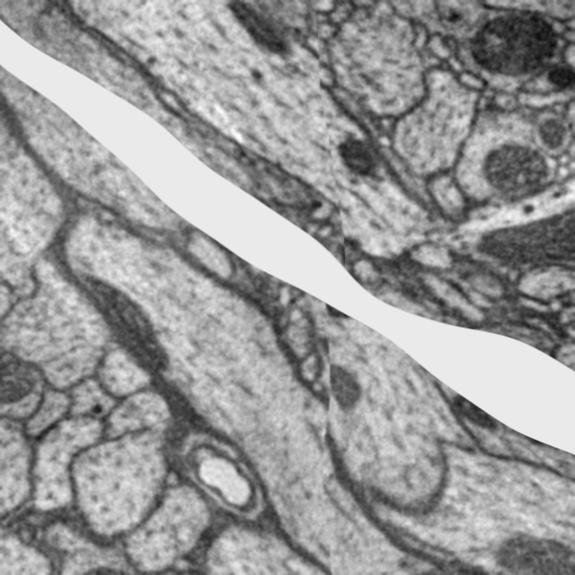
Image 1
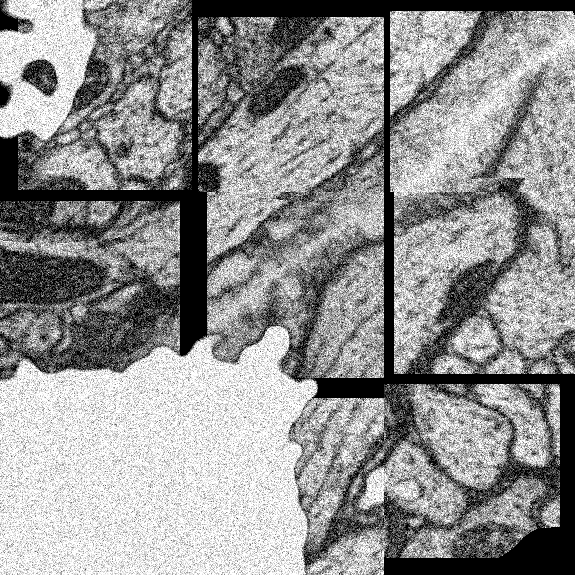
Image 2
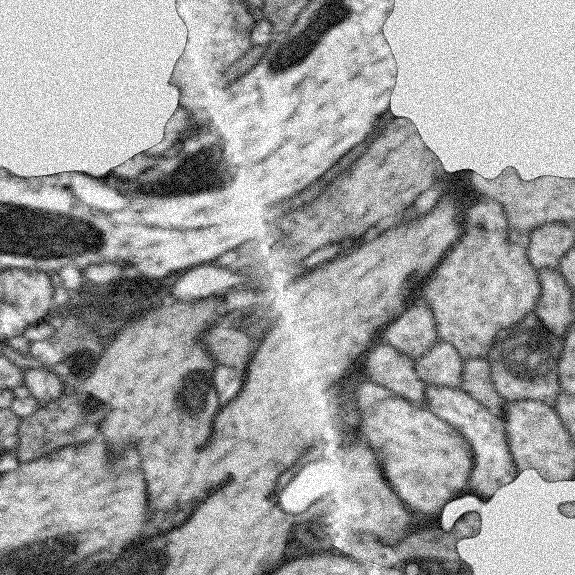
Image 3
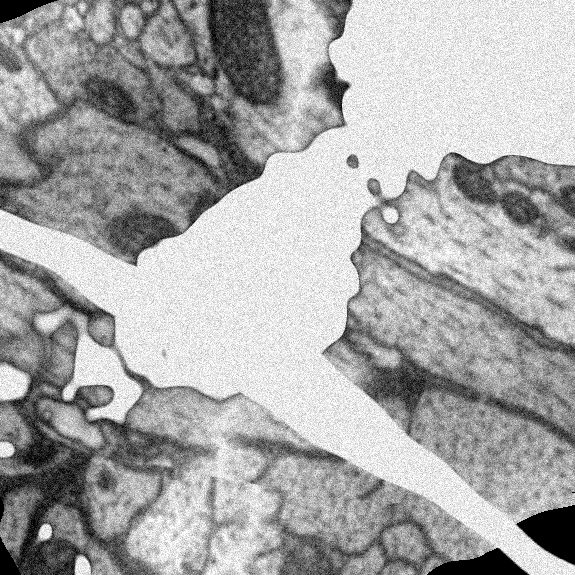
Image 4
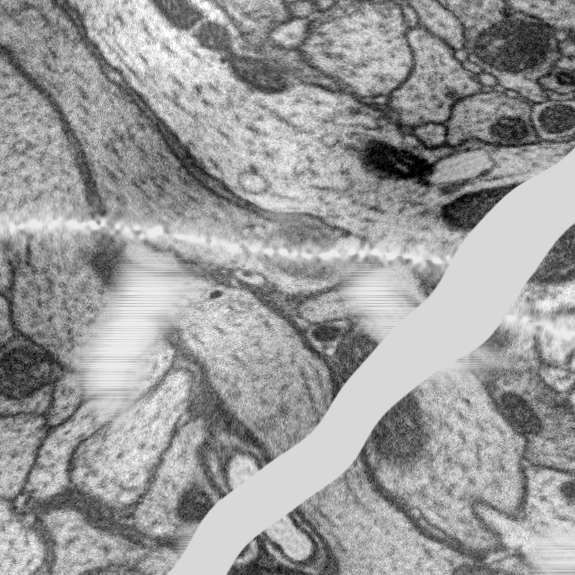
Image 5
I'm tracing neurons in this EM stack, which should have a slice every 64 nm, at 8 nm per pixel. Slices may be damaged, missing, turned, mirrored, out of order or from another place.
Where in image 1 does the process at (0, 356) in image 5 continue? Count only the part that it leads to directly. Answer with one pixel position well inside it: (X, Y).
(11, 387)

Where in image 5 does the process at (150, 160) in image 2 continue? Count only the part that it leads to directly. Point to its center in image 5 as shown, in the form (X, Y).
(439, 81)

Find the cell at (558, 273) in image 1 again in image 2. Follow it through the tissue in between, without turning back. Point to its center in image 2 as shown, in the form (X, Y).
(35, 332)

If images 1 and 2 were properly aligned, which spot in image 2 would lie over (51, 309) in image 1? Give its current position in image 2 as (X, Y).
(547, 284)

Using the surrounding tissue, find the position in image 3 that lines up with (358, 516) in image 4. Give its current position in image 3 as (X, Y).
(499, 275)

